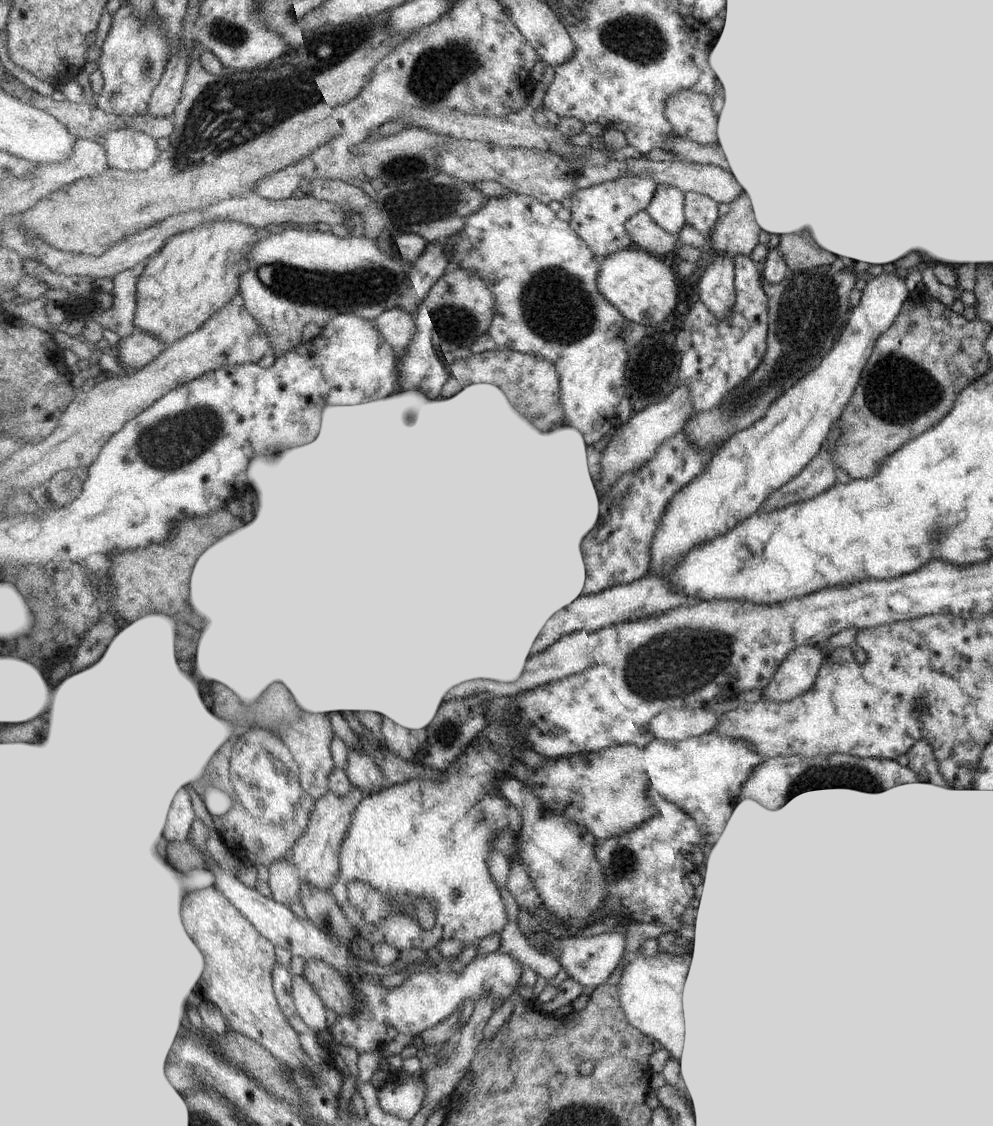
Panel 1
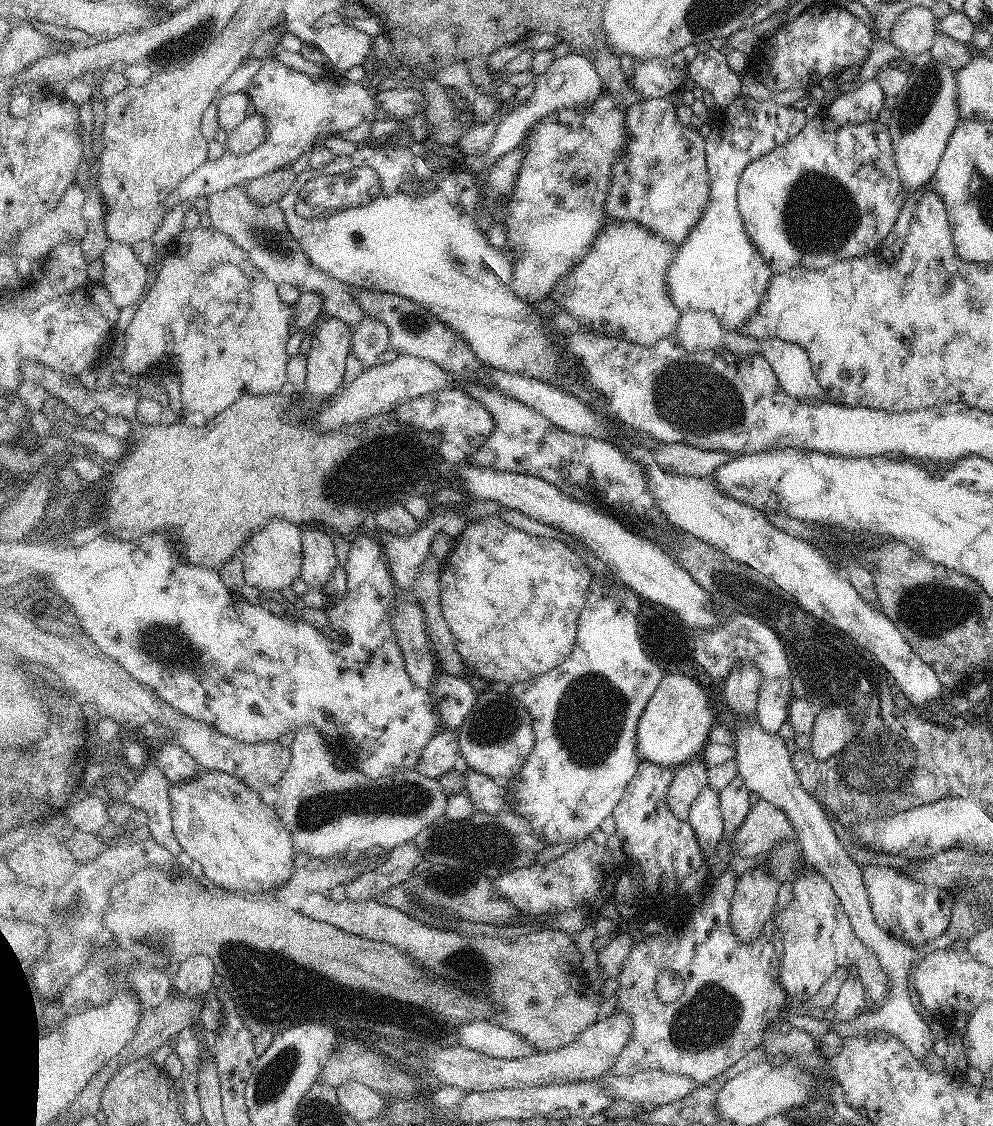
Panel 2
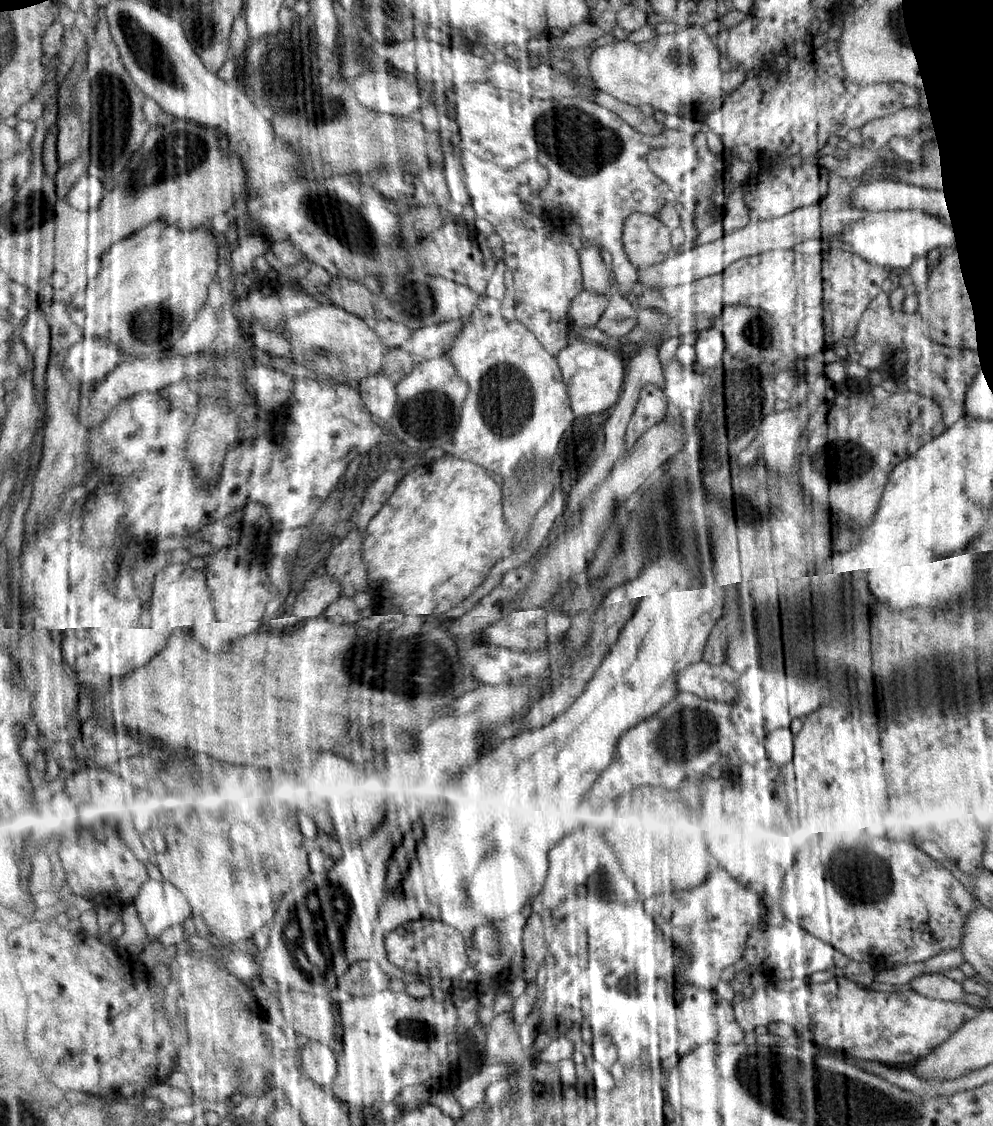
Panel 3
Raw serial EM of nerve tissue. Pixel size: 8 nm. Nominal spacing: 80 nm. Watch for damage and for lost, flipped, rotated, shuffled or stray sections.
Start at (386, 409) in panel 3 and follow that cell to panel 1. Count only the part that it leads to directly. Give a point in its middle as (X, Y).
(398, 325)

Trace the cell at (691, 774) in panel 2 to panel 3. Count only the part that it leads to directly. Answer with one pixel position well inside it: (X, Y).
(588, 307)

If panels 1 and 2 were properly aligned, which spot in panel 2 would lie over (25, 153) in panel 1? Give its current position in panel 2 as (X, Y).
(107, 999)

